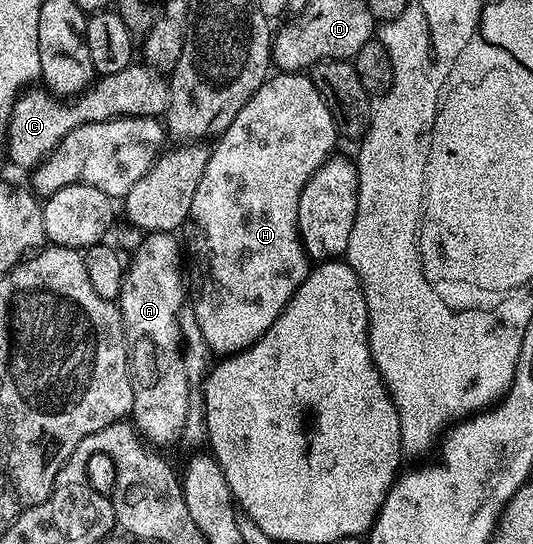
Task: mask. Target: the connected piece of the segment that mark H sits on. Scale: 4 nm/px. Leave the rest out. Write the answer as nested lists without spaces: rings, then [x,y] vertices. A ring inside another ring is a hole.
[[[276,73],[264,80],[264,84],[238,109],[238,117],[230,121],[230,125],[215,140],[211,148],[206,169],[202,173],[202,181],[198,181],[198,189],[194,189],[194,201],[190,201],[190,228],[192,227],[192,260],[187,260],[186,271],[192,274],[190,279],[190,304],[197,314],[198,324],[202,328],[202,337],[206,337],[208,348],[217,356],[227,357],[236,354],[238,351],[245,351],[250,345],[258,342],[274,325],[274,321],[286,309],[290,297],[302,285],[302,281],[308,276],[310,260],[304,247],[300,243],[300,230],[298,229],[298,201],[302,197],[302,189],[306,189],[306,181],[314,177],[318,168],[323,166],[328,159],[333,158],[338,136],[334,117],[330,109],[326,109],[326,101],[322,101],[322,93],[312,83],[311,78],[304,73]]]

